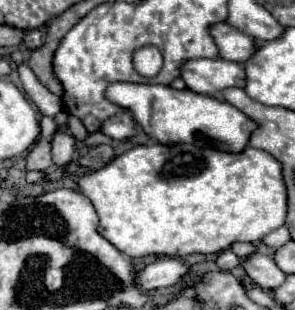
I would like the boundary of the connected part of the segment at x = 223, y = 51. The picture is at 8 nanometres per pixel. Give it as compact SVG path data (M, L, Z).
M214 24L212 26L212 36L216 40L216 46L220 48L220 56L224 60L232 60L238 64L244 64L248 56L252 56L252 44L256 40L238 28L232 28L230 24Z

